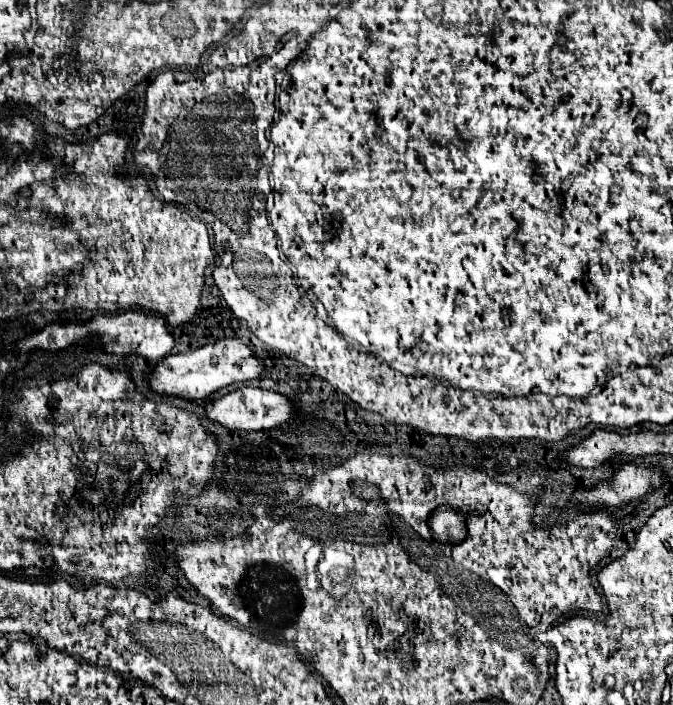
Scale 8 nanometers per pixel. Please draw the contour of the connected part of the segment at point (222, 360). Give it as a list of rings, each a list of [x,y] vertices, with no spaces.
[[[221,337],[215,343],[207,343],[197,351],[183,353],[183,355],[167,355],[155,365],[149,383],[157,393],[183,395],[185,399],[205,399],[209,393],[221,387],[249,381],[249,379],[259,379],[267,373],[269,367],[263,363],[263,359],[255,357],[249,345],[245,345],[239,337]]]

